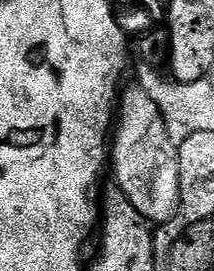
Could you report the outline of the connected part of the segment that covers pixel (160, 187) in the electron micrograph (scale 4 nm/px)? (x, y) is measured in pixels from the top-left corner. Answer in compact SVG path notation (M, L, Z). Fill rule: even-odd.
M137 85L121 92L116 104L116 122L112 127L112 142L108 147L108 163L114 167L113 182L126 194L136 213L151 225L169 221L180 205L180 157L178 144L172 141L160 109L152 97Z

